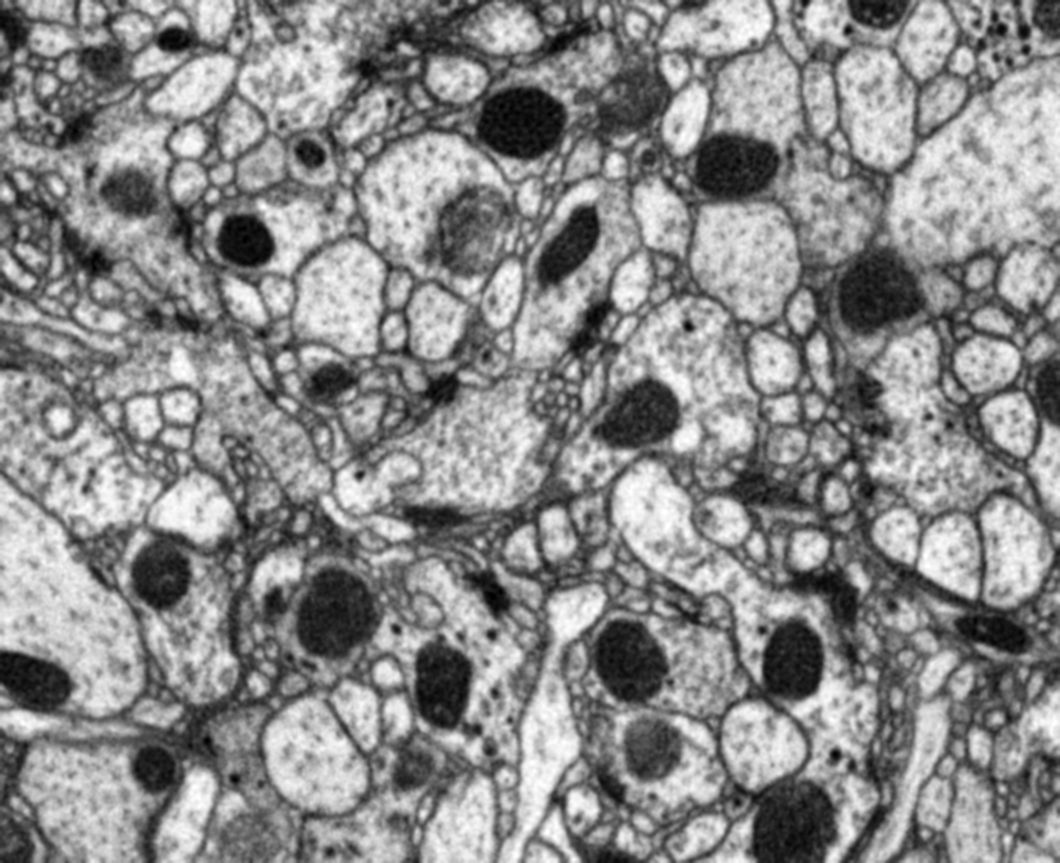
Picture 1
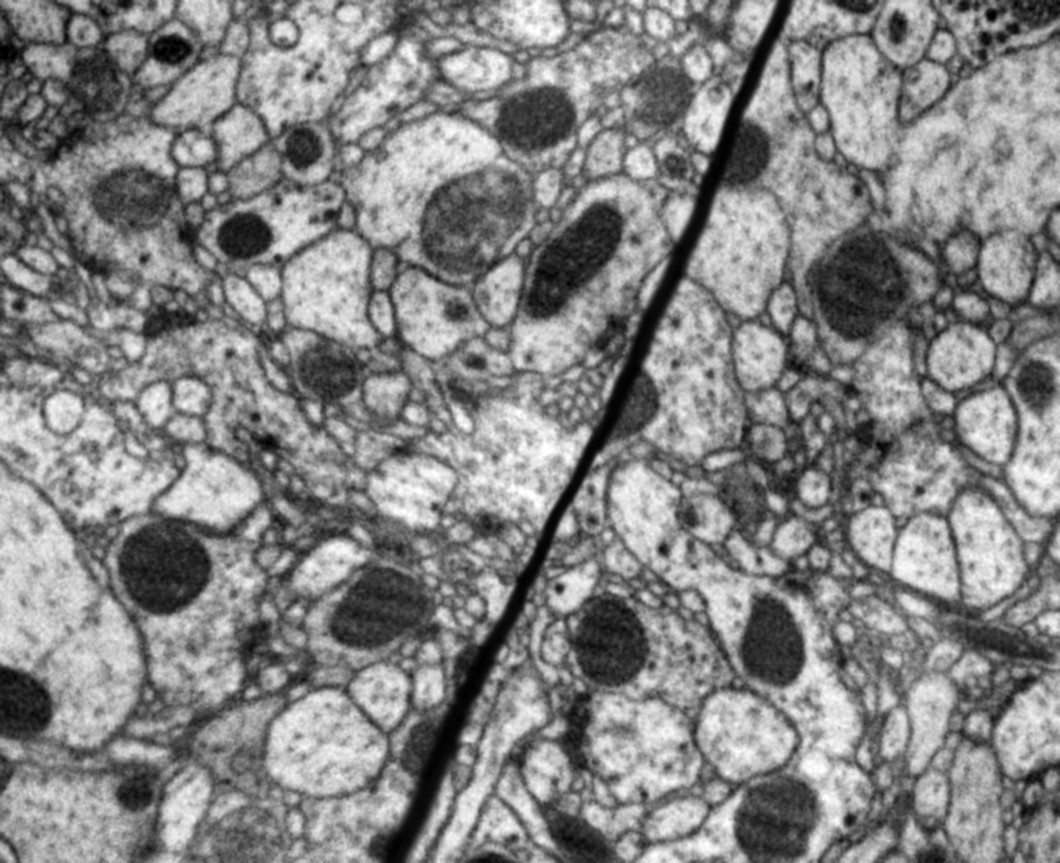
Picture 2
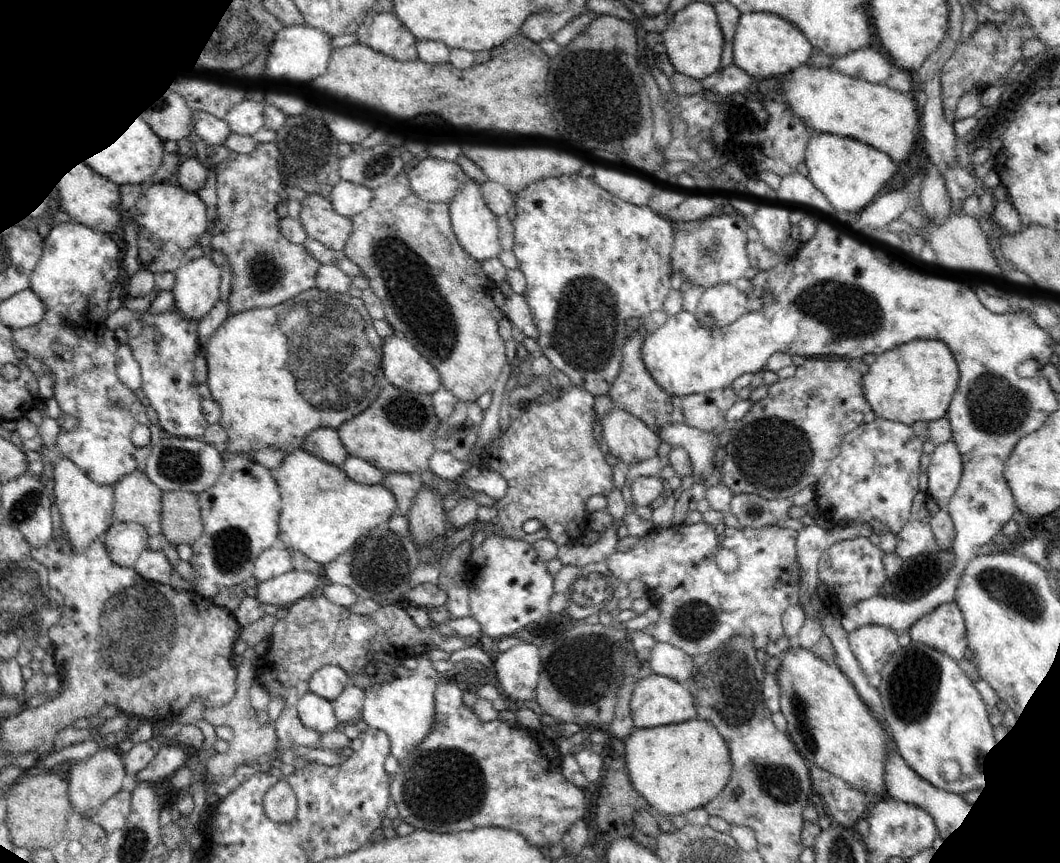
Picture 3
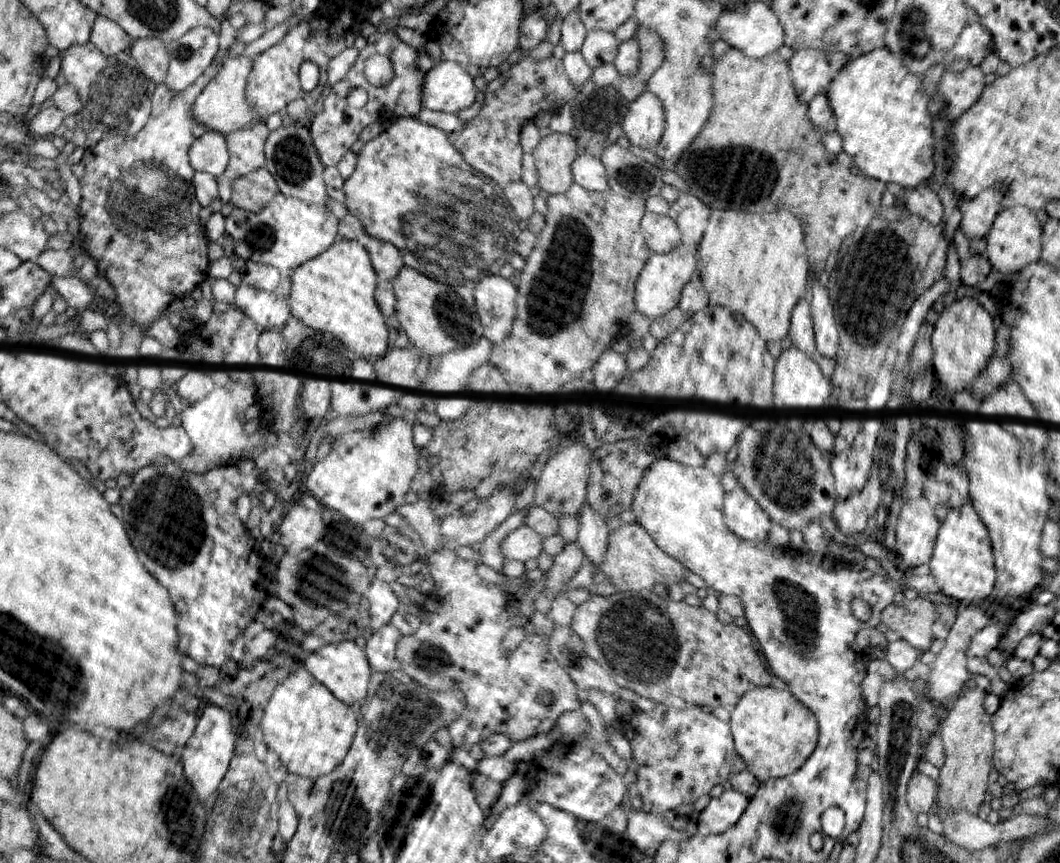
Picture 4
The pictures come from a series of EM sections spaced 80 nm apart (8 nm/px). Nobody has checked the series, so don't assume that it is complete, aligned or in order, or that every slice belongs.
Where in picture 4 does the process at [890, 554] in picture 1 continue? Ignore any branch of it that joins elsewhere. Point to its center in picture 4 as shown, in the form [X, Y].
[916, 535]

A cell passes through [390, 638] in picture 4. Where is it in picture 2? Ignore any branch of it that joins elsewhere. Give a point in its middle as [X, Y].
[431, 681]

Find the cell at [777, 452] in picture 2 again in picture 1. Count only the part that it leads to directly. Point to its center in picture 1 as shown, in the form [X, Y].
[786, 444]

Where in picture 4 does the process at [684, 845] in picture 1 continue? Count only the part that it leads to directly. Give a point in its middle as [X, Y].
[723, 812]

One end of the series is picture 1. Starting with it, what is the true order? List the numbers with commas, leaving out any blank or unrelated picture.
1, 2, 3, 4

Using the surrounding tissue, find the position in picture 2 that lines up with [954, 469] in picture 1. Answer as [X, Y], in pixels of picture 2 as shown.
[927, 474]

